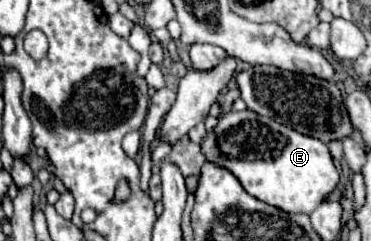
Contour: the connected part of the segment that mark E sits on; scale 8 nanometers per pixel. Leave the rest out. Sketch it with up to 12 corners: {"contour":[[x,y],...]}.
{"contour":[[249,109],[207,133],[207,161],[285,213],[339,185],[325,143]]}

